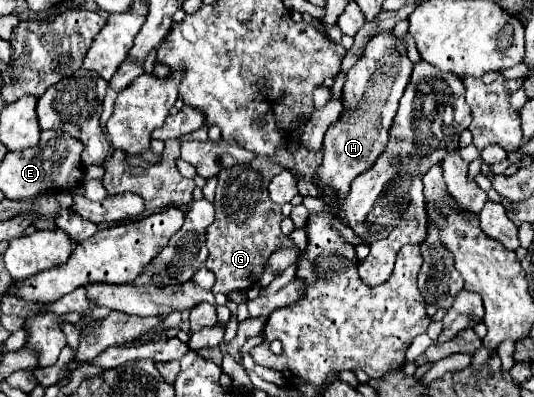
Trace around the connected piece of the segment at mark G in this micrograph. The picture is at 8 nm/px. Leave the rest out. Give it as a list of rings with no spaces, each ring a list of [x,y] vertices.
[[[257,157],[251,163],[235,165],[219,173],[217,193],[215,193],[215,221],[207,229],[207,249],[209,257],[205,267],[215,273],[213,293],[245,291],[259,281],[263,267],[269,255],[279,247],[295,247],[289,237],[281,231],[281,205],[269,199],[269,181],[273,175],[281,173],[283,167],[277,167],[271,159]]]

